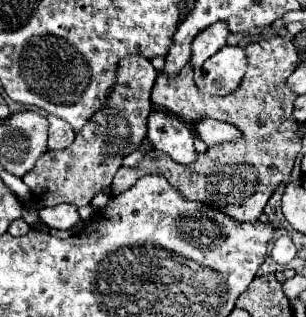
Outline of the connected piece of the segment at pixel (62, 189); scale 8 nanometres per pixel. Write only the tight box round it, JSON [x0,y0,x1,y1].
[23,55,159,205]

